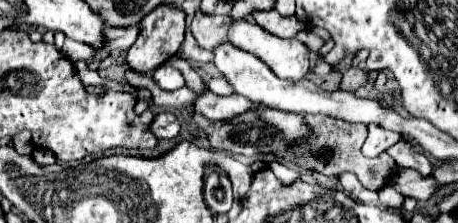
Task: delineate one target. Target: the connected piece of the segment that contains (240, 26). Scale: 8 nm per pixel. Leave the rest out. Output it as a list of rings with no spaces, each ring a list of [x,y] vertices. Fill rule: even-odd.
[[[239,18],[239,20],[231,20],[229,24],[225,24],[225,30],[227,30],[227,40],[239,48],[239,50],[245,50],[249,54],[255,54],[257,58],[261,58],[279,78],[291,78],[291,80],[301,80],[307,72],[309,72],[309,50],[305,44],[301,44],[299,40],[291,38],[291,40],[283,40],[283,38],[277,38],[273,34],[269,34],[267,30],[263,30],[261,26],[245,20],[245,18]]]

